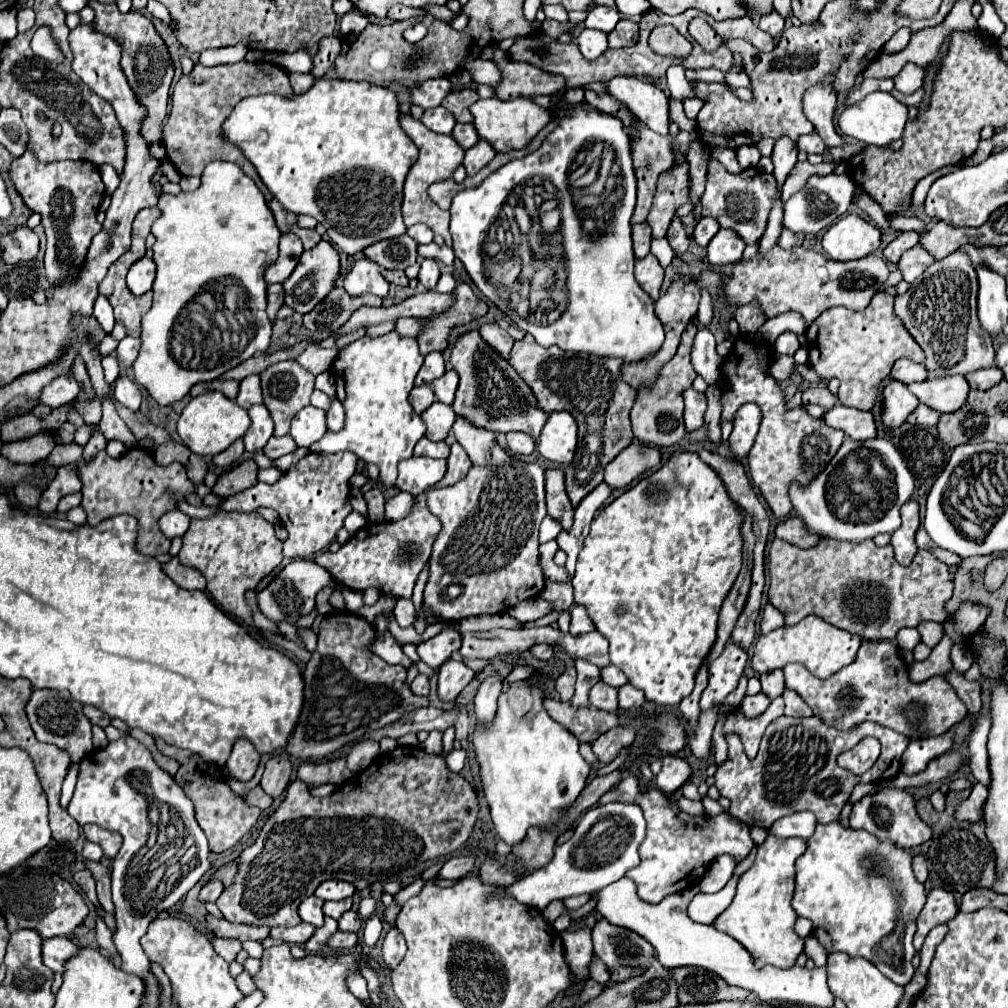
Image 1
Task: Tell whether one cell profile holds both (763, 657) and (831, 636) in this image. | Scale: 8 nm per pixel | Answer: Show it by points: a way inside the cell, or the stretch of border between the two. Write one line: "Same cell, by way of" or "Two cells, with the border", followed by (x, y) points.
Same cell, by way of (797, 642)

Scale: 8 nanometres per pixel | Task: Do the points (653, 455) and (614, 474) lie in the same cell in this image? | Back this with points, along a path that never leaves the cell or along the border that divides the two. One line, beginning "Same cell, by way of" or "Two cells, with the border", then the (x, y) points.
Same cell, by way of (633, 466)

